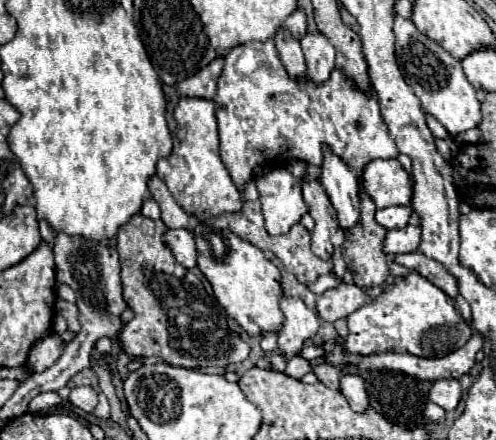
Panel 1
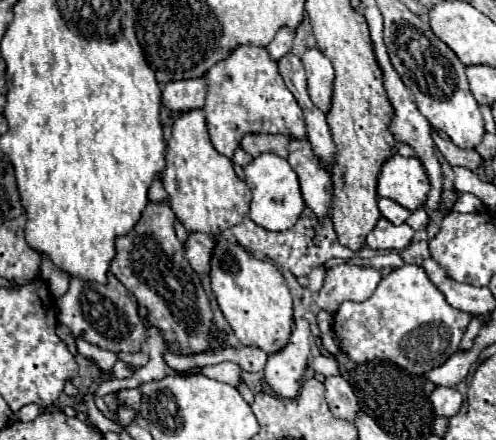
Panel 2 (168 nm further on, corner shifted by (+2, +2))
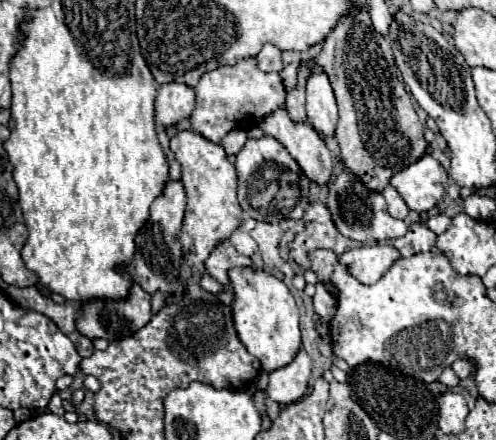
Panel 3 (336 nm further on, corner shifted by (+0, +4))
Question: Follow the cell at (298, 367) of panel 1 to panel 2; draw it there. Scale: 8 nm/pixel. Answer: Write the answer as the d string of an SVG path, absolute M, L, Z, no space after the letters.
M320 355L320 357L316 357L316 359L310 363L310 367L312 367L316 373L322 373L324 377L340 375L340 371L338 371L338 361L332 359L332 357L324 357L324 355Z

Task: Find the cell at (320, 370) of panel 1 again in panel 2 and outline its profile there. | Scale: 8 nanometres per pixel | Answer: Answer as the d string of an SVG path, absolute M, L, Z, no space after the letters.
M338 375L338 377L326 377L324 385L326 385L326 403L332 415L348 423L354 423L360 407L350 383Z

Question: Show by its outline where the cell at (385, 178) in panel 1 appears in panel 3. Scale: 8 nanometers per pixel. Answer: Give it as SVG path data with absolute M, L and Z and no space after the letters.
M422 155L416 163L398 171L390 185L400 193L412 211L428 211L438 205L446 193L446 171L432 155Z

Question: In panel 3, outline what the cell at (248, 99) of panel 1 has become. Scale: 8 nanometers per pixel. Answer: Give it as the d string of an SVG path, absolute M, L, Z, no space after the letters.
M256 57L240 59L236 65L222 65L214 71L208 71L200 77L196 85L196 109L190 117L192 129L210 139L212 143L220 143L226 133L236 127L252 127L258 125L270 113L286 107L286 87L276 71L266 73L256 65Z

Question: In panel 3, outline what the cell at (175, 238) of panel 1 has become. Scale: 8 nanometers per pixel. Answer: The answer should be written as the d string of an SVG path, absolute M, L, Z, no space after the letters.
M222 241L214 247L214 251L208 255L206 259L206 271L218 281L222 283L224 287L228 285L228 269L230 267L248 267L252 265L252 261L244 255L240 255L232 245L230 241Z

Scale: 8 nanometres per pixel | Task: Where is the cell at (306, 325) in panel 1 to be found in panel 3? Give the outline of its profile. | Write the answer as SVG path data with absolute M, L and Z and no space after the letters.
M300 349L288 365L270 373L266 395L280 405L290 405L302 399L308 387L310 369L312 369L310 355L306 353L306 349Z

